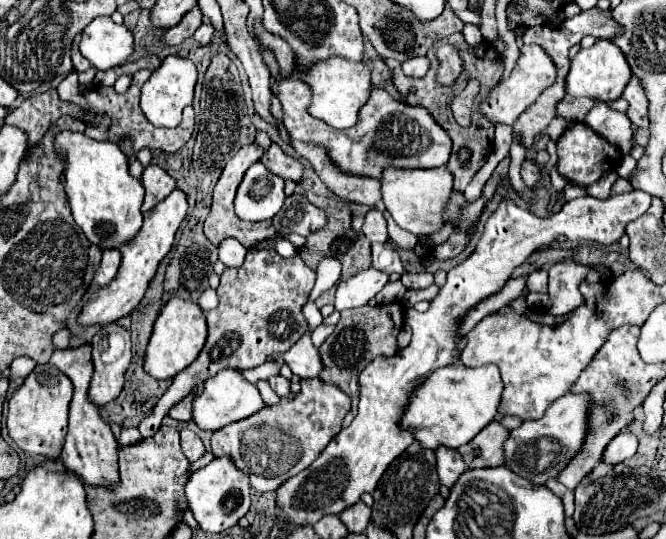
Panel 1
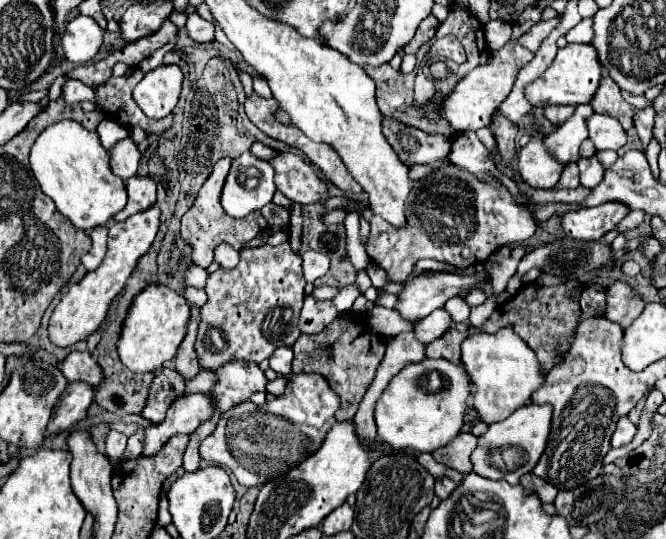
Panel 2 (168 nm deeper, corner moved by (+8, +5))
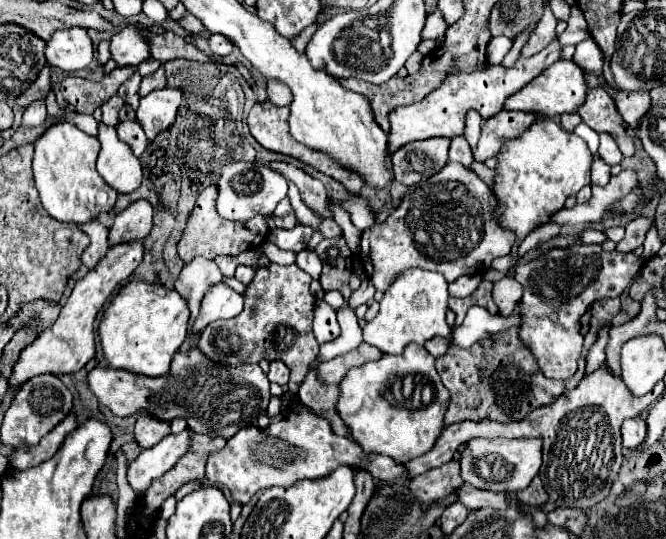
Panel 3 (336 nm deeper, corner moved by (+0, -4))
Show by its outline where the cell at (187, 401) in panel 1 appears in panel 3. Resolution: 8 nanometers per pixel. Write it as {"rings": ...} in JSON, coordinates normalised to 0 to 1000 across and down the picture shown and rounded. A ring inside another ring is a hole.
{"rings":[[[207,774],[204,777],[201,818],[210,826],[210,833],[231,829],[252,803],[255,803],[255,788],[246,788],[243,781],[228,781],[228,774]]]}

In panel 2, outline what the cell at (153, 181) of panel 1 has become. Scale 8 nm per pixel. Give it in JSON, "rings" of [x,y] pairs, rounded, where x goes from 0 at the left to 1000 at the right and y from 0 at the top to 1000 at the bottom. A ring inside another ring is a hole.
{"rings":[[[201,327],[189,334],[192,353],[192,378],[186,390],[180,390],[171,408],[189,408],[192,401],[213,393],[234,378],[234,349],[237,341],[225,327]]]}

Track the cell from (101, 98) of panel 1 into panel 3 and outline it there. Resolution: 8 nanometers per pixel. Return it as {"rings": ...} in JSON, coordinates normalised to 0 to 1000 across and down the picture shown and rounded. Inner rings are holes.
{"rings":[[[243,121],[234,135],[213,143],[210,176],[216,180],[216,176],[222,176],[222,173],[225,173],[225,169],[231,169],[231,165],[246,165],[246,161],[249,161],[249,143],[246,143],[246,121]]]}

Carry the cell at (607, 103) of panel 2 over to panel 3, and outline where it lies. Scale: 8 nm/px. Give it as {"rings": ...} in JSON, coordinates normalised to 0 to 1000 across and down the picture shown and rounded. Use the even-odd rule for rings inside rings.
{"rings":[[[904,161],[883,169],[877,191],[871,195],[871,202],[865,210],[892,243],[913,247],[913,250],[919,247],[919,254],[925,254],[925,265],[928,265],[931,280],[937,284],[937,291],[952,288],[955,247],[952,247],[952,239],[937,232],[937,224],[931,224],[931,213],[925,210],[925,199],[919,195],[919,180]]]}

